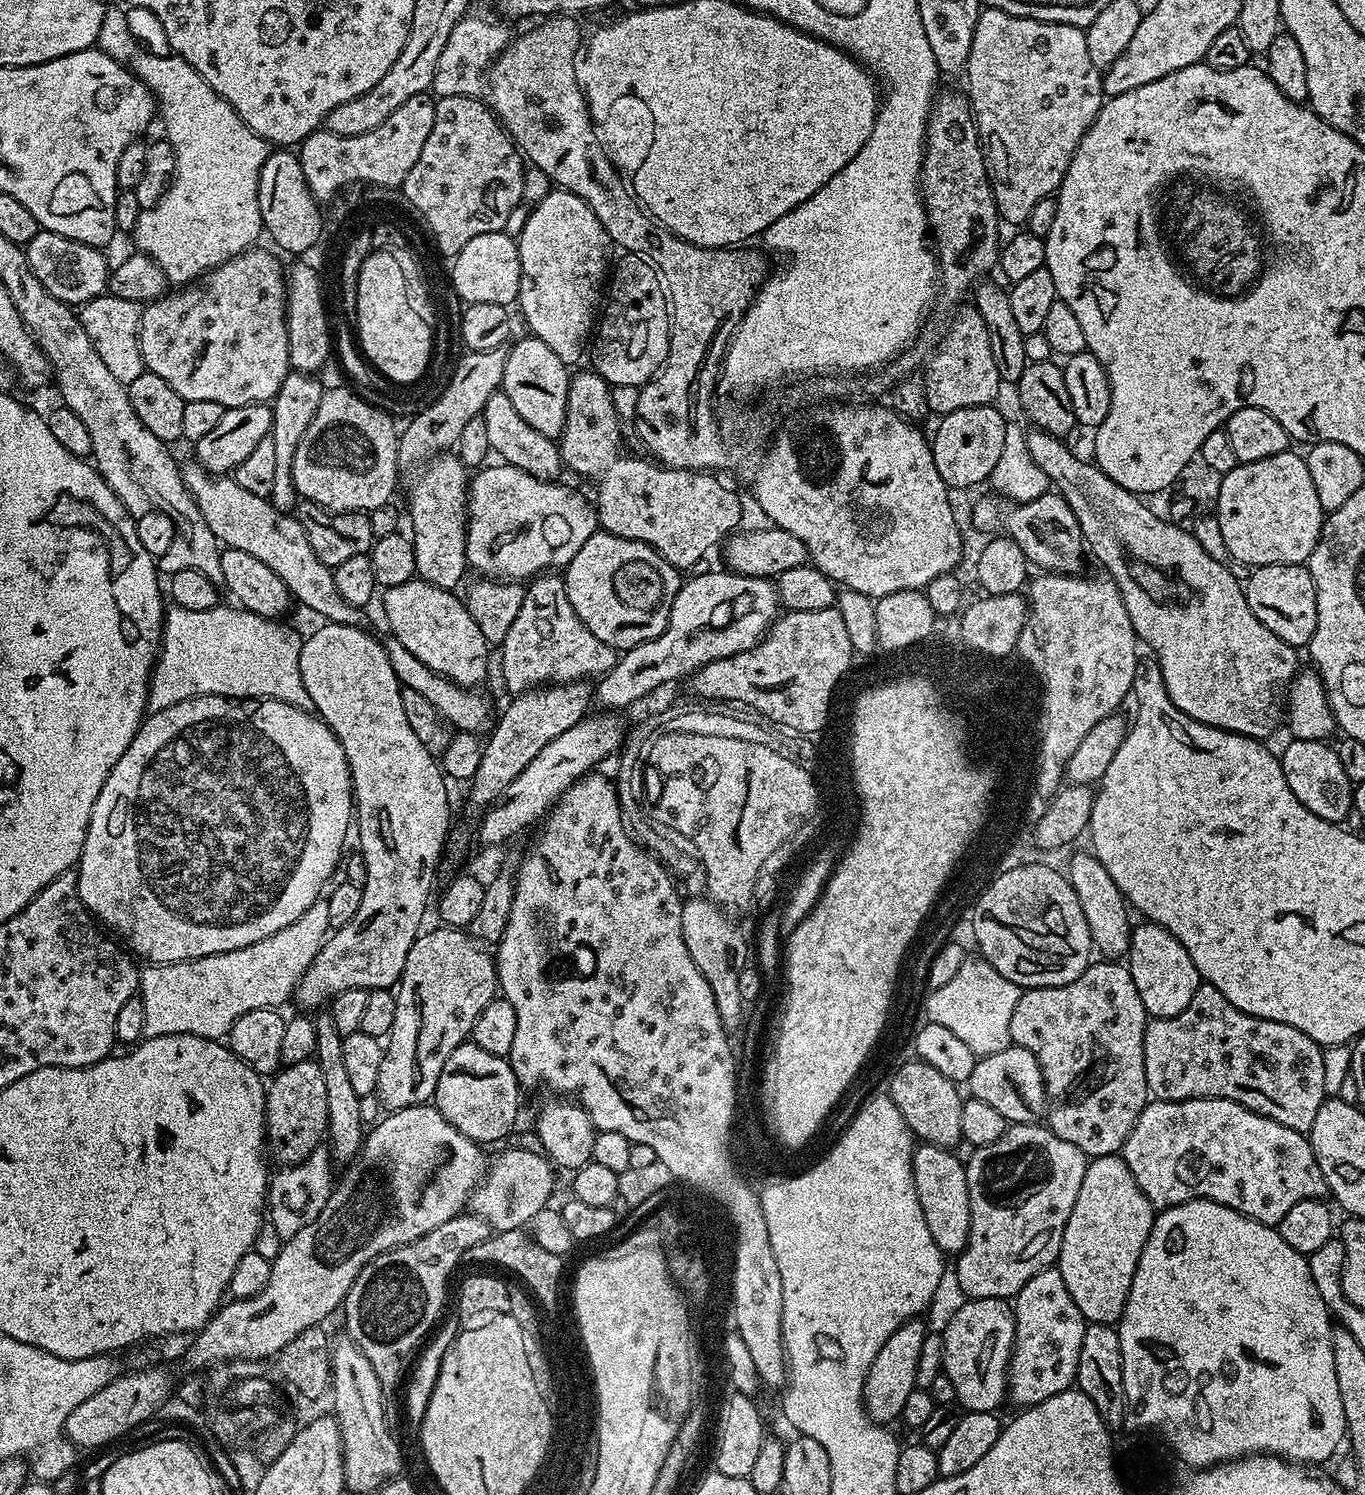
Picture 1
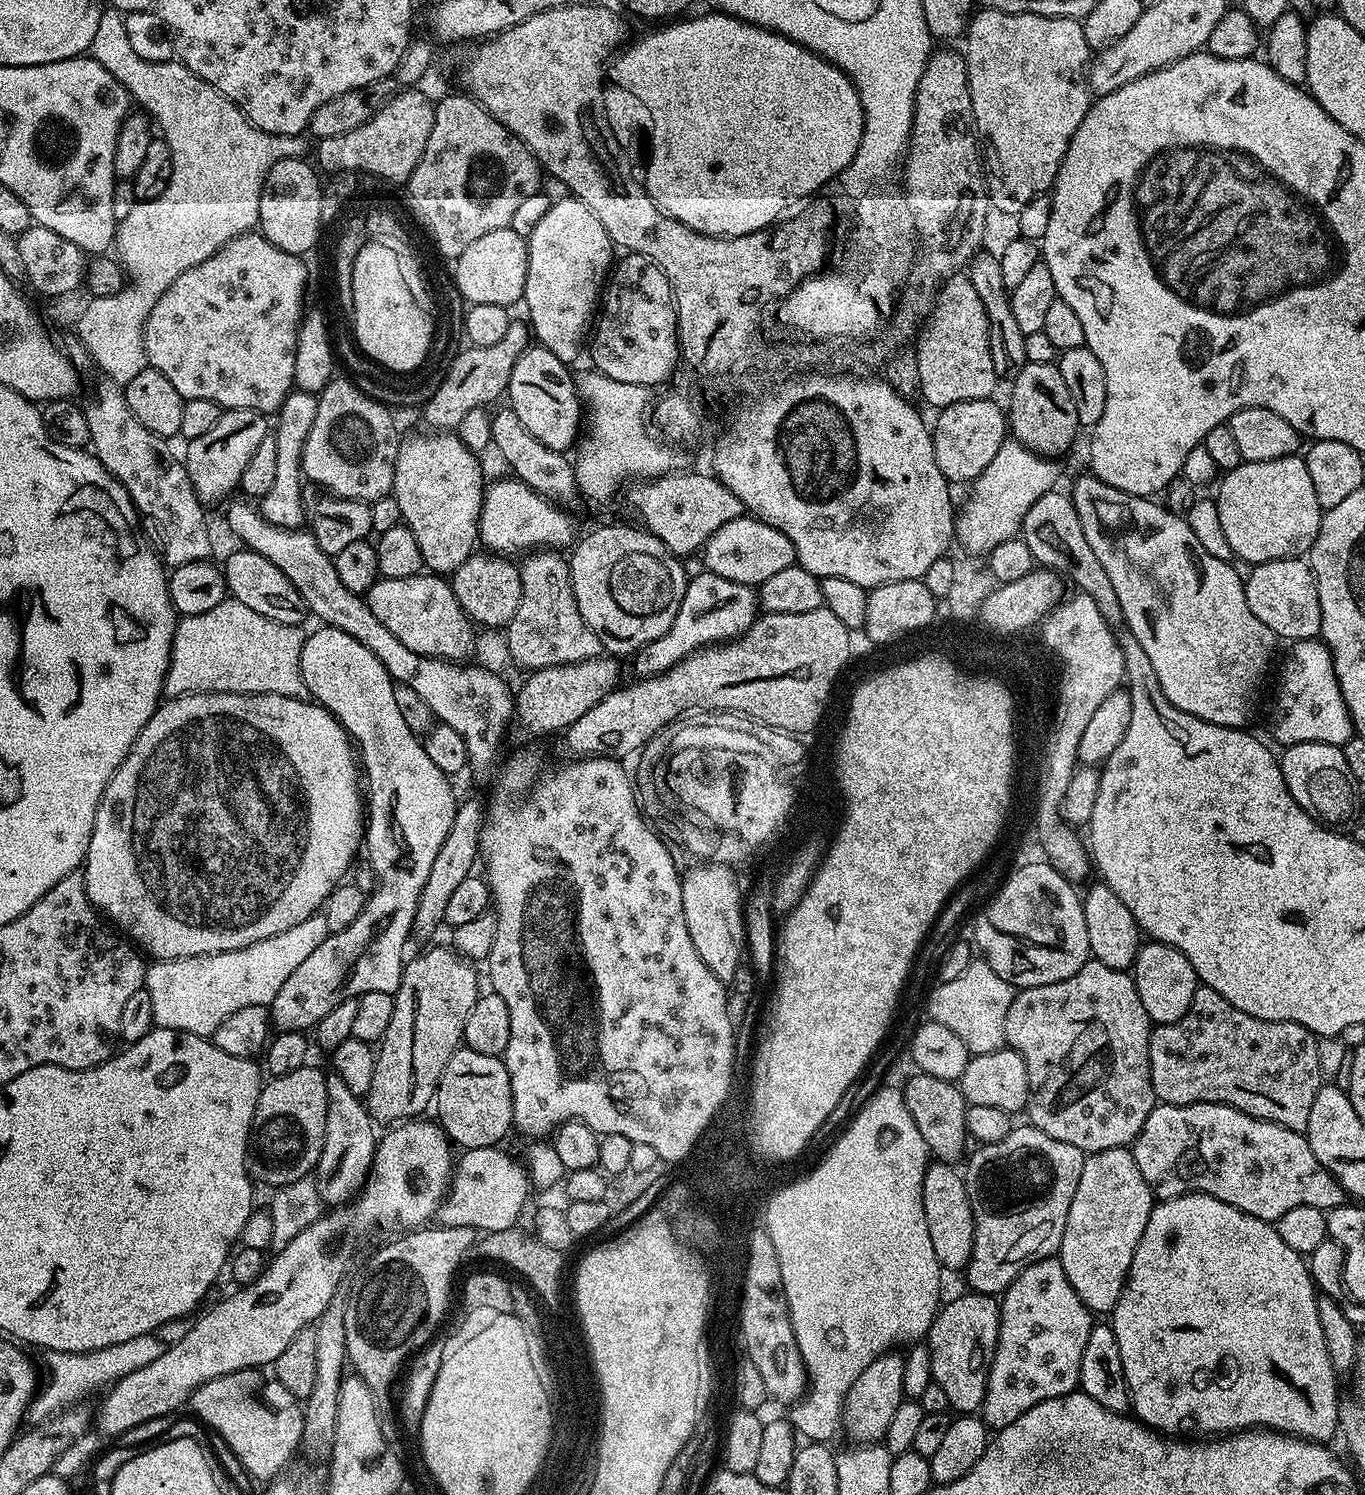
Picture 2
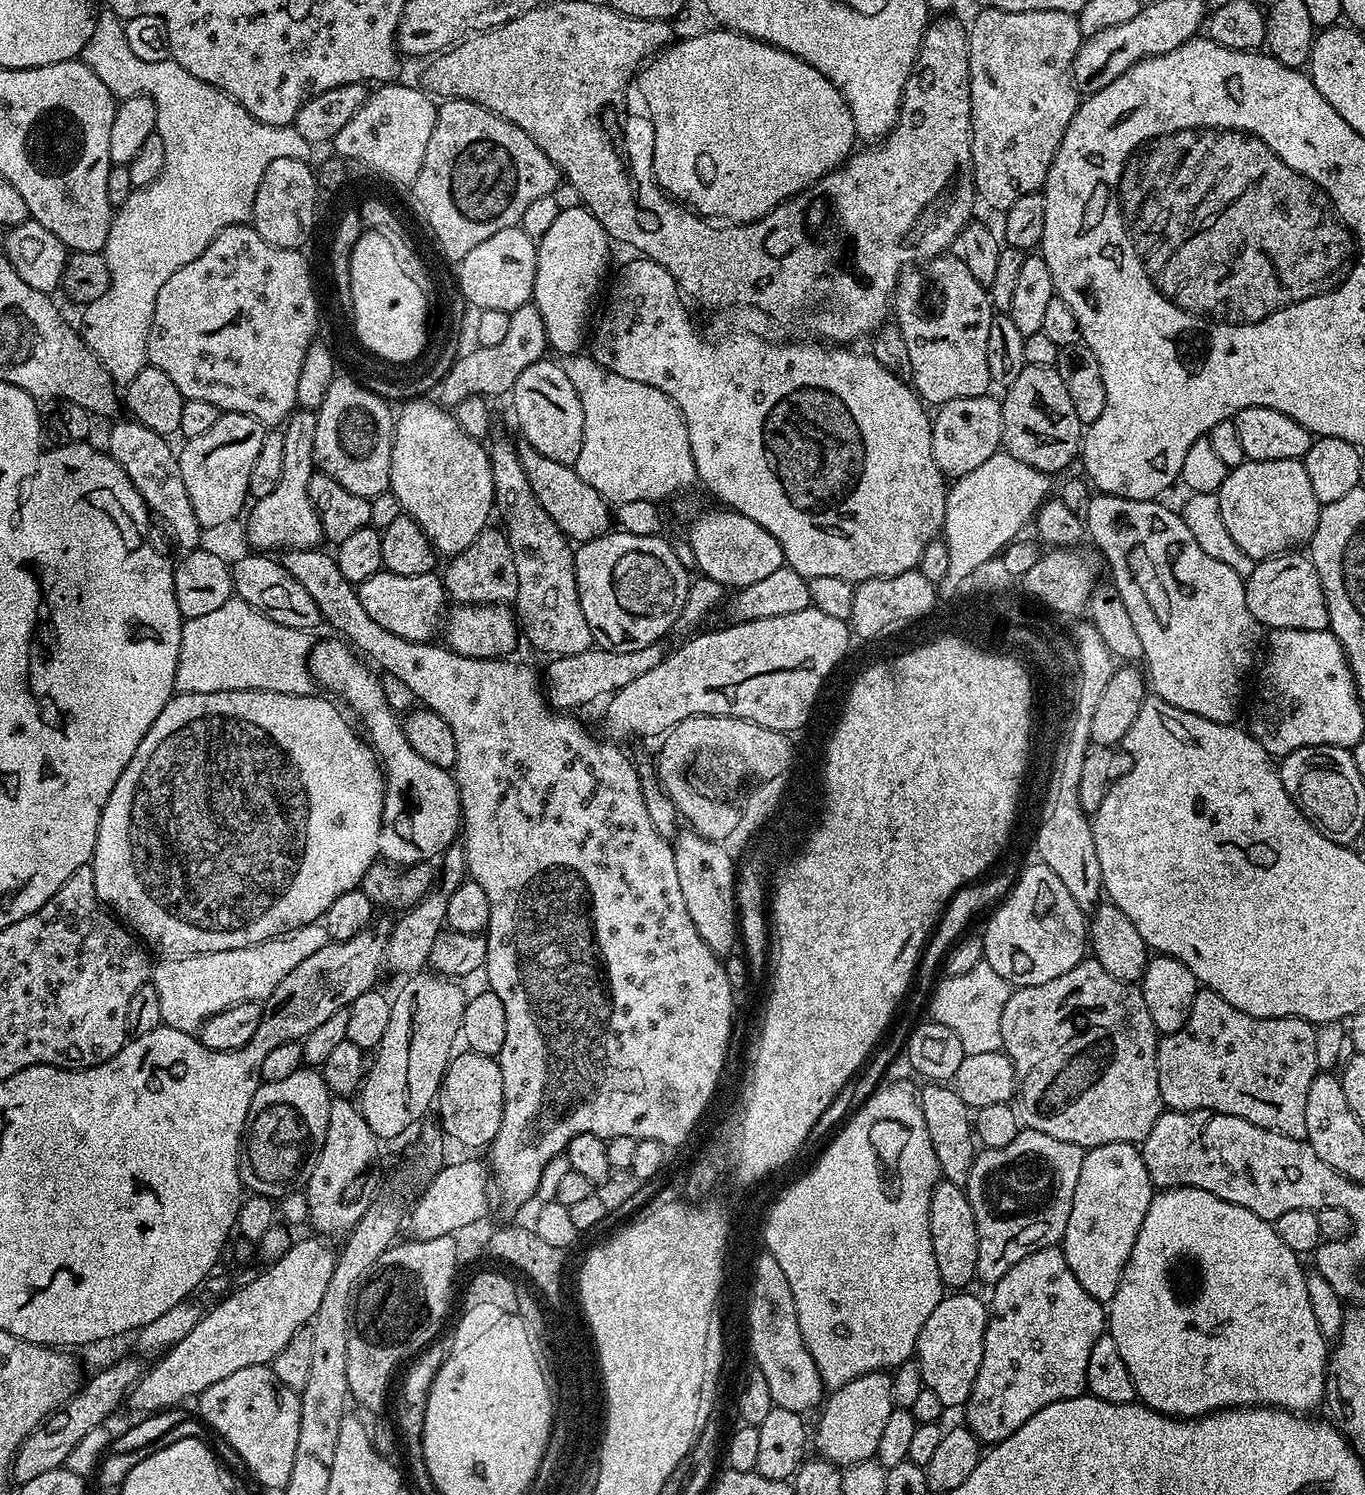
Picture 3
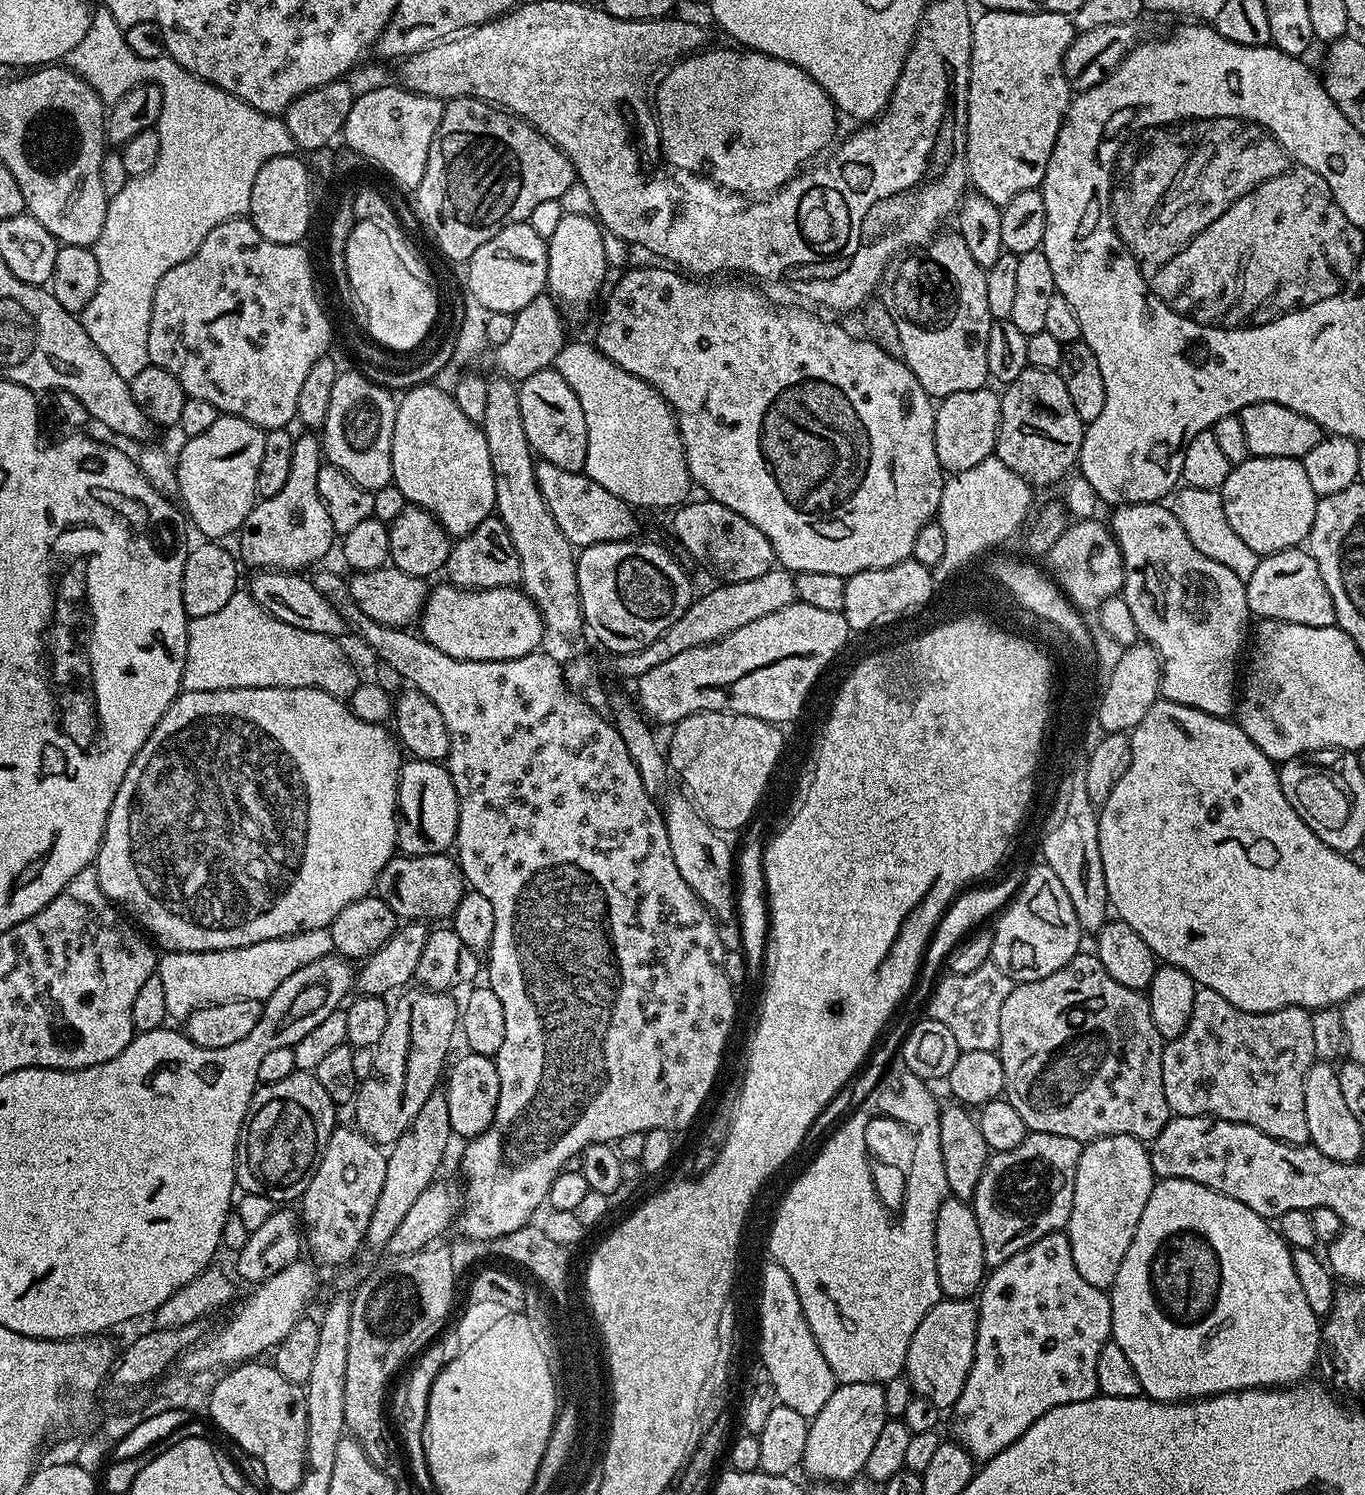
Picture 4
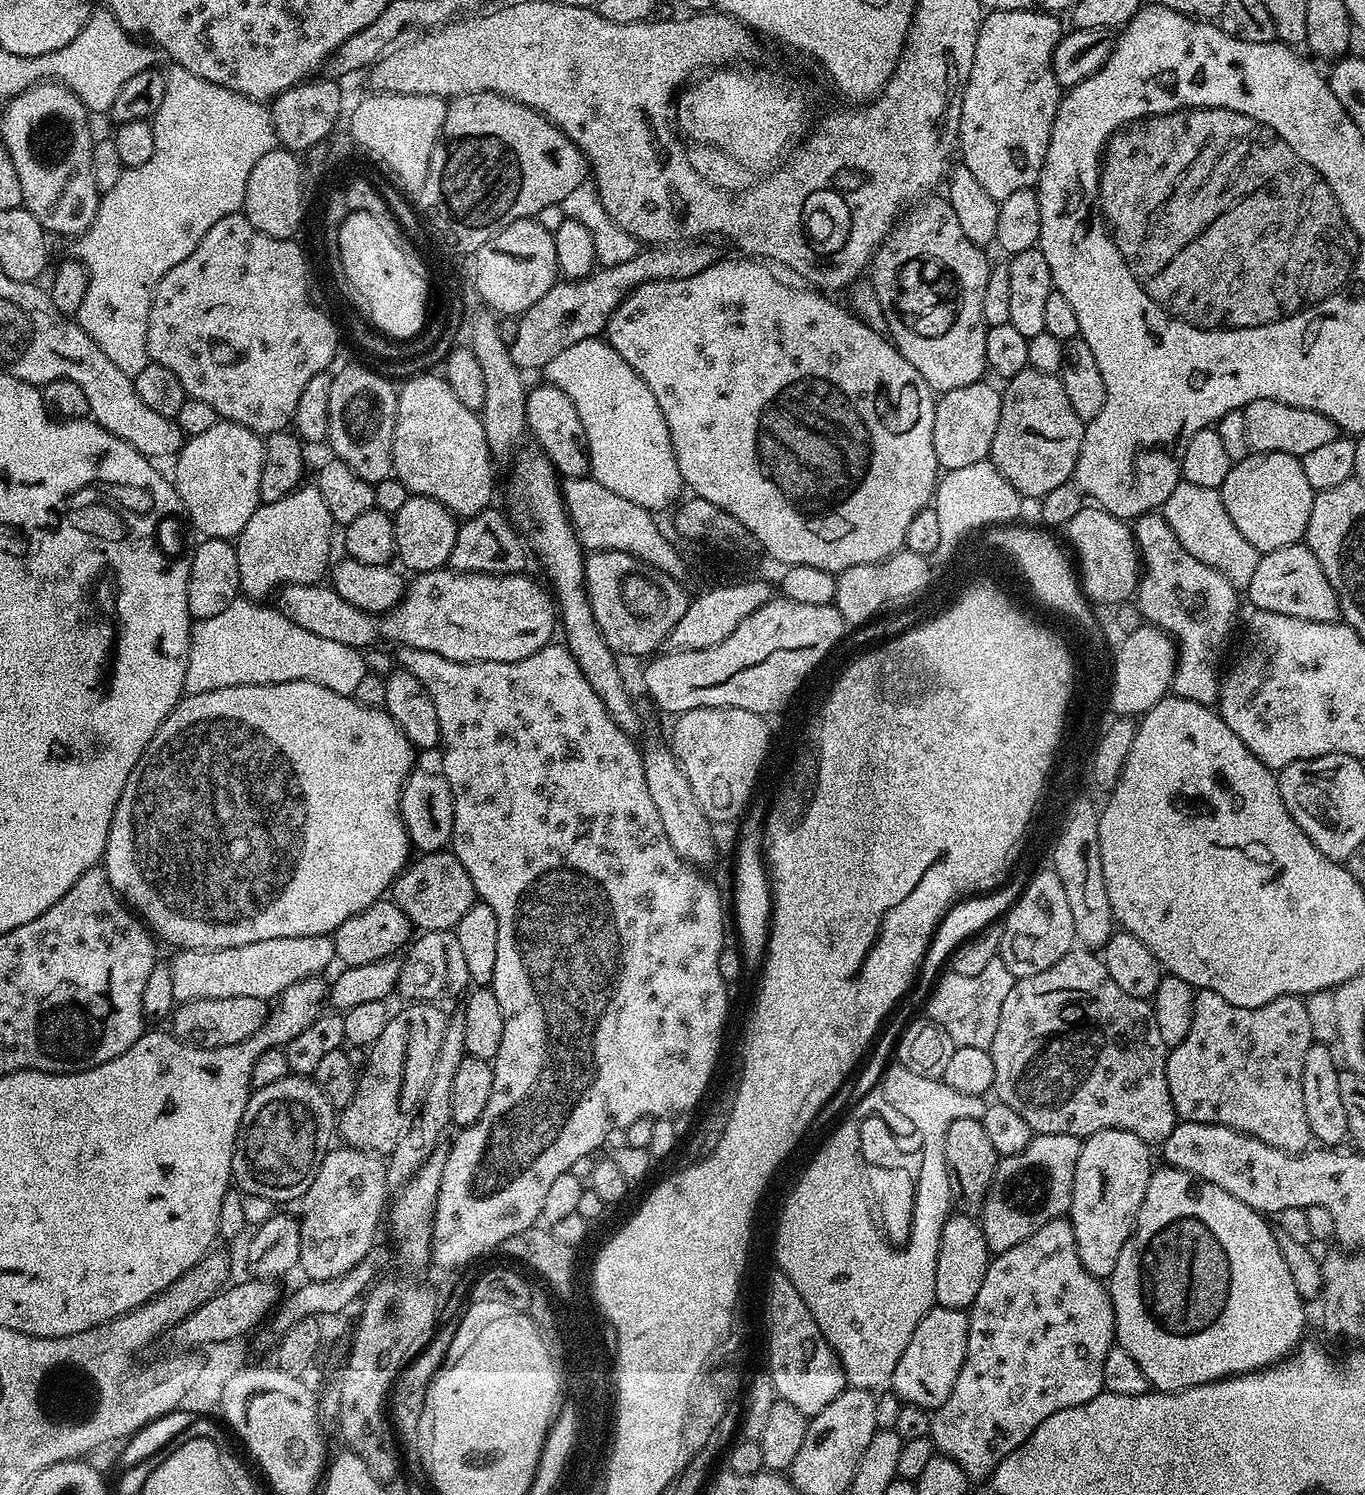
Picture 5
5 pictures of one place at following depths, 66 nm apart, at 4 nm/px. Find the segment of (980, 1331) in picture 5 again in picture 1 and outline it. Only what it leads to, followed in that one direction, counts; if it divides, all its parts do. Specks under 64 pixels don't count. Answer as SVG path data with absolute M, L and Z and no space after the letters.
M1059 1267L1044 1268L1034 1274L1034 1278L1030 1278L1030 1282L1018 1290L1012 1304L1012 1313L1016 1329L1012 1356L1008 1360L1007 1399L1020 1404L1016 1406L1031 1406L1046 1402L1046 1398L1054 1398L1054 1394L1069 1391L1076 1384L1078 1353L1082 1350L1082 1334L1086 1334L1088 1324L1078 1306L1074 1306L1074 1298L1070 1298L1070 1290L1066 1290L1066 1282L1062 1282Z

